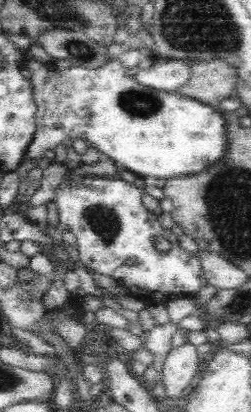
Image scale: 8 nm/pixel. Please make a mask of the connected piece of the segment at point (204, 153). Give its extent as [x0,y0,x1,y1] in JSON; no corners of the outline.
[25,50,230,180]

